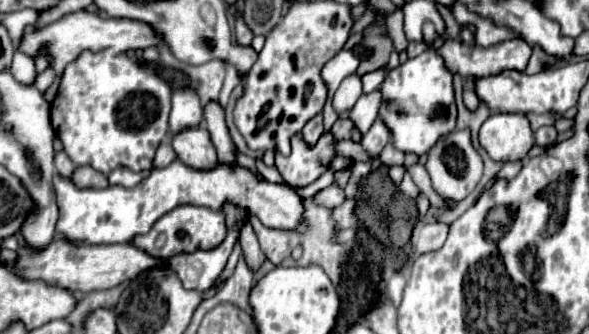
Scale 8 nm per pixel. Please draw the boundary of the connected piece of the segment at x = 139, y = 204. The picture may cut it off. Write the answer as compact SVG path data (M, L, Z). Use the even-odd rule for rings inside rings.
M175 159L163 169L153 169L147 179L137 187L125 189L109 185L107 189L77 189L73 181L55 175L55 193L59 205L57 231L65 233L69 241L85 243L129 243L135 235L147 233L153 223L175 209L177 205L201 205L215 211L223 211L223 205L231 201L239 209L247 209L269 229L297 231L303 223L303 199L295 187L287 183L271 183L259 179L251 169L235 163L217 163L215 169L191 169Z

